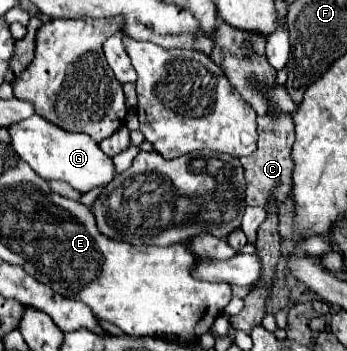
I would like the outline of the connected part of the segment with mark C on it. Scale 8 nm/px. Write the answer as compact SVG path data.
M221 22L221 26L213 32L213 50L209 54L209 58L223 70L231 86L257 112L257 130L259 130L257 150L251 156L241 158L241 164L247 182L245 206L263 206L263 208L281 206L293 188L293 168L295 168L295 160L291 156L295 142L293 114L299 108L291 98L291 94L287 92L285 84L275 82L277 70L269 64L265 56L265 44L267 38L263 34L237 30L227 22Z

